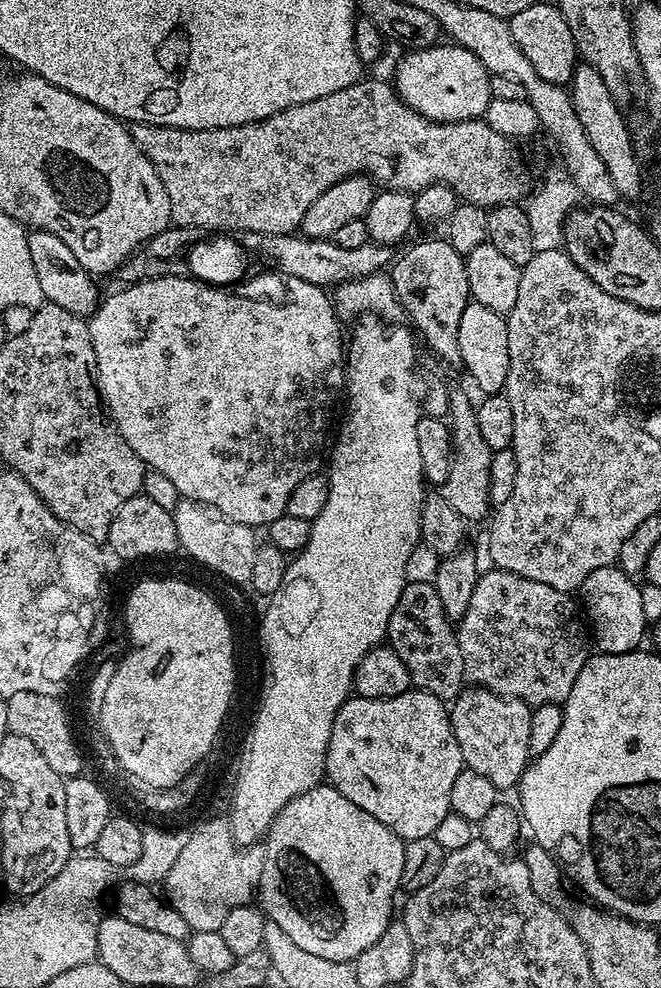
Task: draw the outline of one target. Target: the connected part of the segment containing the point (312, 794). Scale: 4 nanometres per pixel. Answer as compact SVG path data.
M321 782L298 794L276 815L266 833L267 840L268 845L262 851L258 904L271 923L295 938L302 937L304 928L309 928L312 931L312 937L306 941L309 951L319 953L320 940L336 944L335 955L347 962L382 938L393 919L392 903L404 879L406 844L398 834L382 826L378 818L366 814L366 810L354 806L337 788Z

